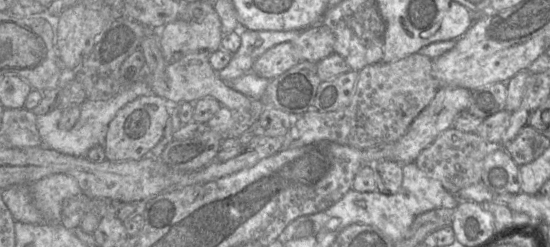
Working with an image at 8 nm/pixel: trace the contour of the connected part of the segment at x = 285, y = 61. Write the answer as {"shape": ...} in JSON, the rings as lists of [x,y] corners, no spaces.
{"shape":[[[284,42],[275,45],[261,55],[255,61],[251,72],[271,80],[288,71],[300,61],[300,55],[292,42]]]}

